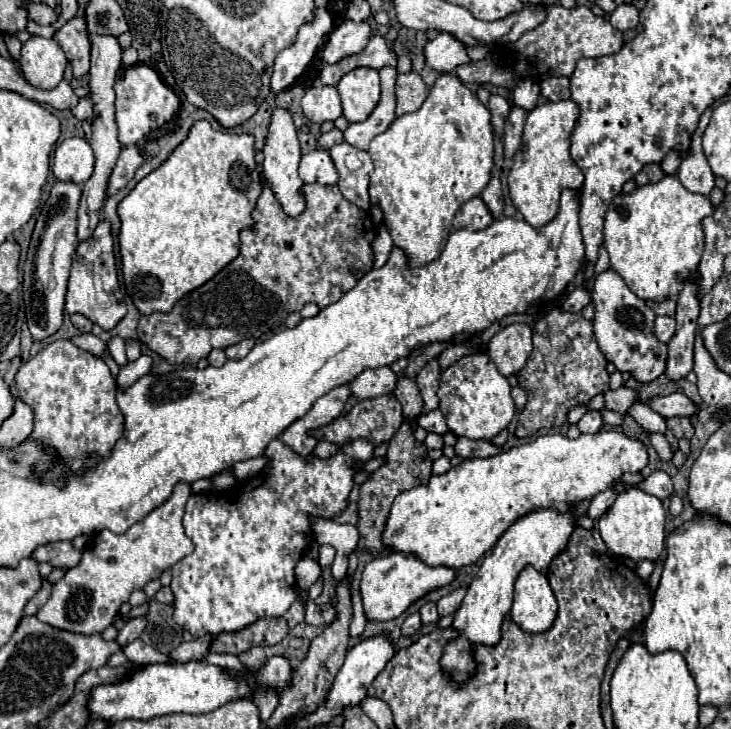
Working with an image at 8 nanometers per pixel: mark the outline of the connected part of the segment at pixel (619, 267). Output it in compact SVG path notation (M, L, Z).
M665 176L655 184L637 186L629 194L611 200L605 214L605 240L611 268L643 300L677 296L683 280L697 268L703 254L703 218L713 214L713 204L701 194L689 192L677 176Z

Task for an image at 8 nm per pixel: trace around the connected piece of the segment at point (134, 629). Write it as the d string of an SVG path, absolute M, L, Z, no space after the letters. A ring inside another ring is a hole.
M141 616L141 618L131 618L131 620L119 630L119 636L117 636L115 642L117 642L121 648L125 648L127 644L131 644L133 640L137 640L137 638L141 636L143 628L145 628L145 618L143 618L143 616Z

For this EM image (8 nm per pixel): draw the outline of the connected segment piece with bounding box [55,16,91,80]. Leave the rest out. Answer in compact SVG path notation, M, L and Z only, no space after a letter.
M76 16L69 20L61 29L60 37L56 37L66 58L73 64L73 78L79 80L89 72L89 42L86 22Z

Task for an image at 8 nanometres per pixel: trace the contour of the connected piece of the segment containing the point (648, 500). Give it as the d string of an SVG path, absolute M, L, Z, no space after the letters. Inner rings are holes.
M629 488L627 492L621 492L613 506L599 518L599 532L611 554L625 556L635 562L655 562L665 548L665 518L667 510L659 498L649 496L639 488Z

